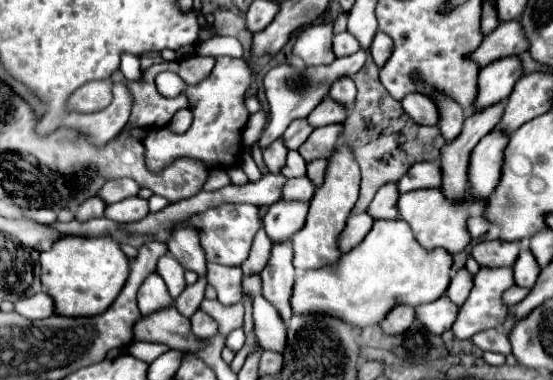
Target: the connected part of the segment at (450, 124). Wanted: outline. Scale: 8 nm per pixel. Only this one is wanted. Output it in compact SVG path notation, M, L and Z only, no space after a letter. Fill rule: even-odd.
M430 96L438 110L440 110L440 124L438 128L442 130L442 136L446 138L446 142L454 140L454 136L458 136L458 132L462 132L462 120L466 120L464 116L464 110L454 102L454 100L448 100L446 96Z

